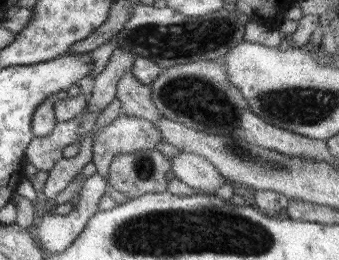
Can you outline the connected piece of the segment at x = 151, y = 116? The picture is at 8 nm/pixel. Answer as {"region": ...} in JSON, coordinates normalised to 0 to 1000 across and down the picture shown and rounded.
{"region":[[[383,277],[363,285],[348,312],[339,373],[354,388],[363,442],[407,450],[448,477],[481,450],[451,404],[442,338],[407,315]]]}

